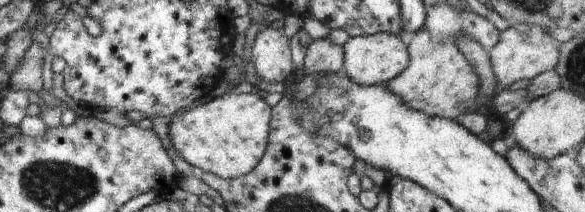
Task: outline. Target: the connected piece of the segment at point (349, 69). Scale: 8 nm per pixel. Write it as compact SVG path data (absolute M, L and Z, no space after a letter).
M391 33L351 37L342 47L345 76L363 86L384 86L408 67L406 40Z

